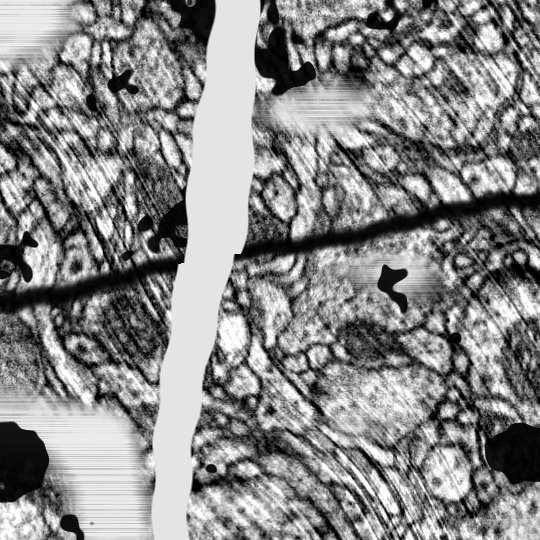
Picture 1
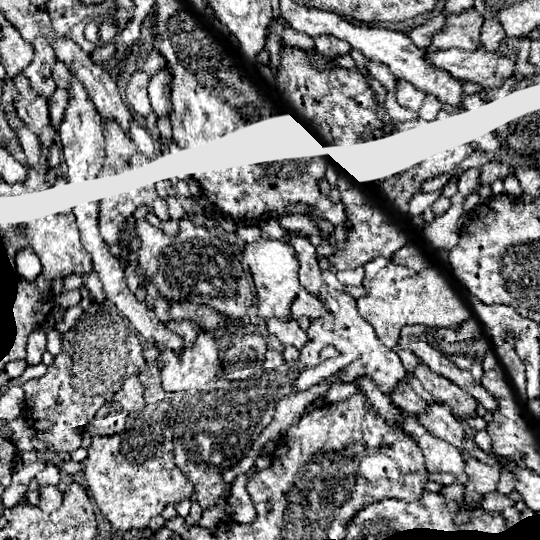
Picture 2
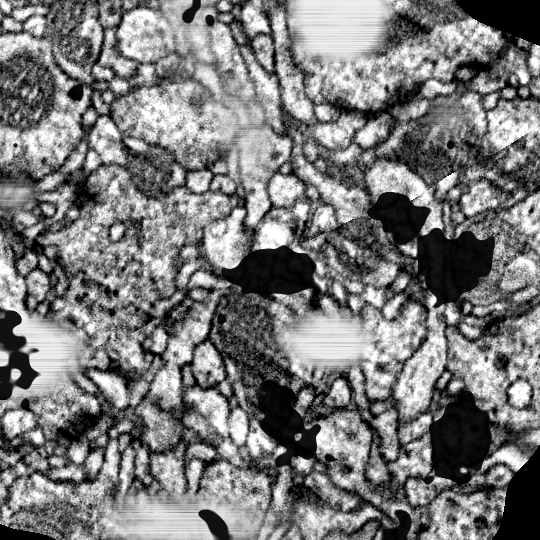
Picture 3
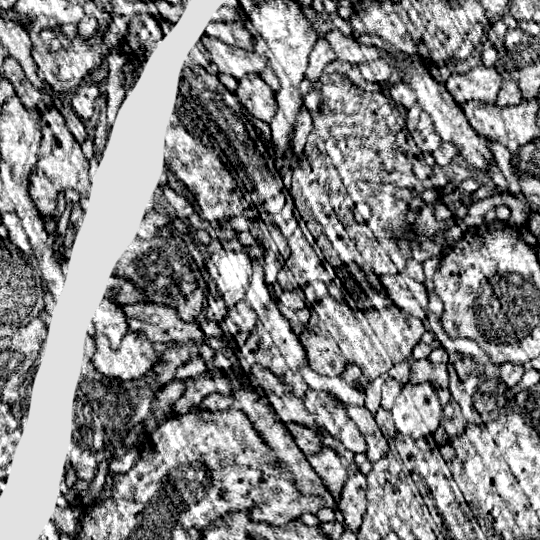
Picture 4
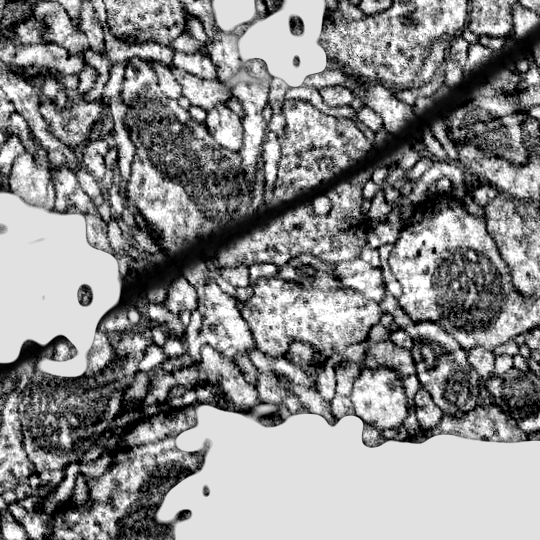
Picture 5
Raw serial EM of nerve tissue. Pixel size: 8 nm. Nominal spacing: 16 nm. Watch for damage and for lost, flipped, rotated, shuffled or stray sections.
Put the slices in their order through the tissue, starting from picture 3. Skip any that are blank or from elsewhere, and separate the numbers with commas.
3, 1, 4, 5, 2

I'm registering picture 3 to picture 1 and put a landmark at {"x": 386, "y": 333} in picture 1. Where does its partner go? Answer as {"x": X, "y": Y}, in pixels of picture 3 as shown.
{"x": 132, "y": 172}

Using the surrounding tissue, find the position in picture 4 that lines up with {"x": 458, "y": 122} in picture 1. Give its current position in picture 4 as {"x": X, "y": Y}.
{"x": 450, "y": 36}

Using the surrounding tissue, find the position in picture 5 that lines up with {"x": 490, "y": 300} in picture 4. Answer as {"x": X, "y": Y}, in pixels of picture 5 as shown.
{"x": 449, "y": 281}

